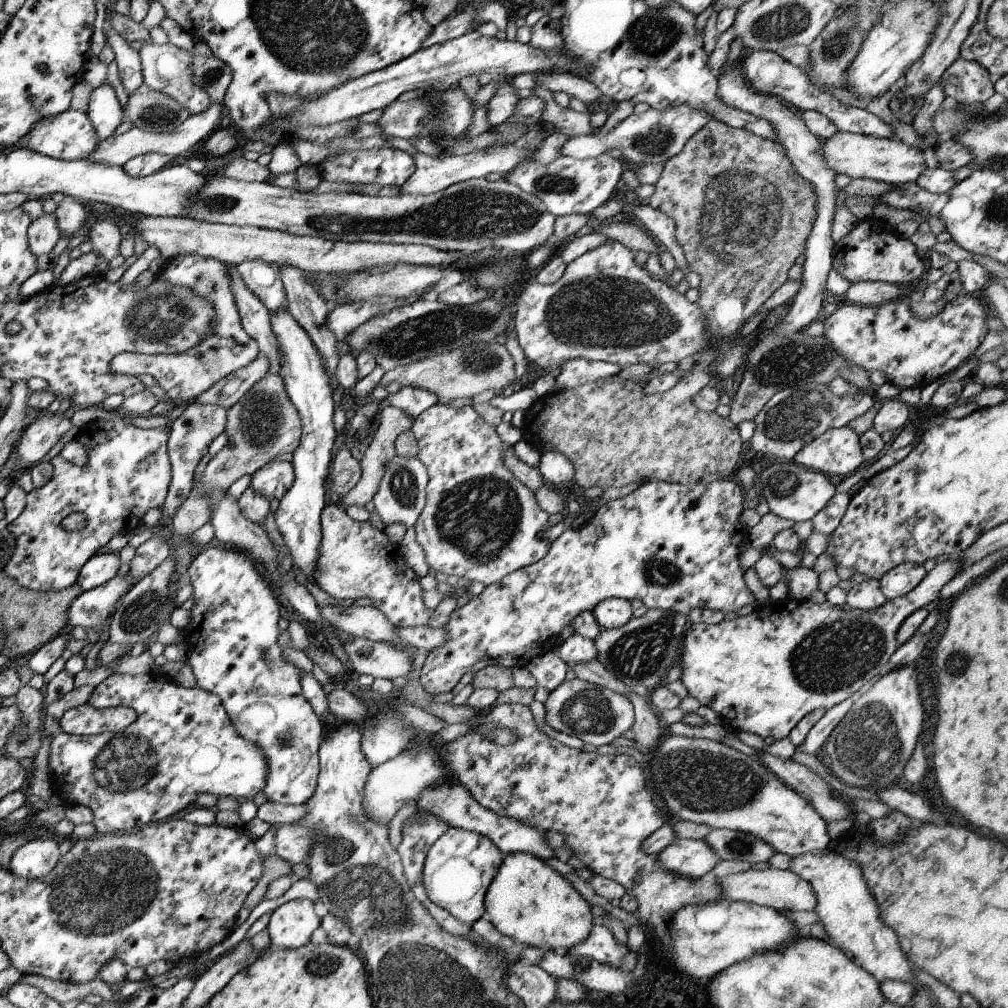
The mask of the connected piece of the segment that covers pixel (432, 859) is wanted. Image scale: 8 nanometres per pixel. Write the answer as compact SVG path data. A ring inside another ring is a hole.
M449 828L435 844L427 850L423 862L423 886L427 898L447 910L459 922L473 926L485 916L485 894L491 886L499 866L503 862L503 852L485 836L477 832L465 832L459 828Z

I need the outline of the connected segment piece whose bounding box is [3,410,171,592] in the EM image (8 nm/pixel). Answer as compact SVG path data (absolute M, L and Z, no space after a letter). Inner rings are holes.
M119 410L111 420L89 422L89 428L93 428L95 432L85 436L83 428L77 434L81 438L87 438L83 446L87 452L87 462L83 466L67 462L61 456L53 456L49 460L53 468L49 482L37 490L31 490L25 496L27 500L23 512L7 526L13 538L13 554L5 564L3 572L11 576L13 582L17 582L27 590L37 590L37 592L55 592L69 588L71 584L77 582L79 570L85 566L85 562L91 556L95 556L95 552L101 546L109 544L109 540L119 534L133 534L133 530L143 524L143 518L149 510L159 510L165 504L171 484L171 460L167 454L167 442L171 432L167 432L165 426L141 430L129 422L131 416L125 416ZM73 512L81 512L87 518L87 526L81 532L65 532L61 528L63 518L67 518Z

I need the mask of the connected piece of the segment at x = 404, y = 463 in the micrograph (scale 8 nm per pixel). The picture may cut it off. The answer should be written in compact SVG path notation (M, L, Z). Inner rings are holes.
M393 456L387 464L385 464L385 474L379 482L379 488L375 492L375 498L371 500L373 506L375 506L375 512L377 516L381 518L381 522L385 526L393 524L393 522L401 522L405 524L407 528L409 526L415 526L423 506L425 506L425 488L427 488L427 482L429 482L429 474L427 474L427 468L423 466L423 462L415 456L415 458L403 458L403 456Z

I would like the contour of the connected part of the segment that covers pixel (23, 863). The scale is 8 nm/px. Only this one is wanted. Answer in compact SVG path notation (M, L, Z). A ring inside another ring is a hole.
M33 838L25 842L9 862L9 870L25 880L41 880L45 878L59 858L67 852L71 840L53 840L53 838Z

